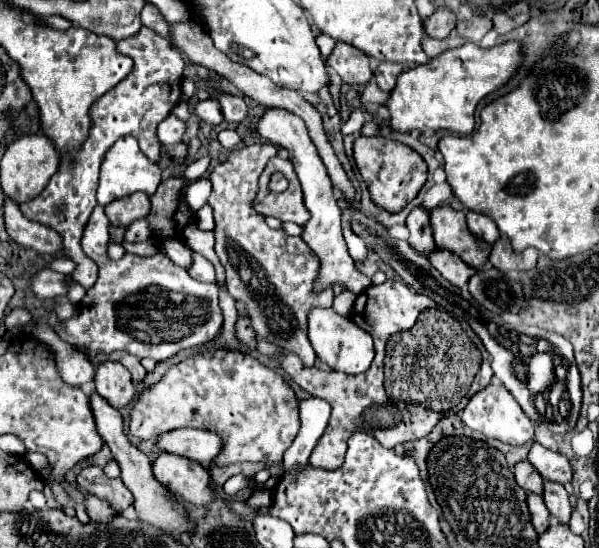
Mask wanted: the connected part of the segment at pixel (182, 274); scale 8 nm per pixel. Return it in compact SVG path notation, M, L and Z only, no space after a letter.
M96 206L90 214L90 220L84 228L81 246L96 264L98 264L98 280L92 288L86 290L86 296L78 302L78 314L70 320L58 320L54 326L56 334L72 344L88 350L88 358L94 358L98 352L110 354L114 350L130 352L138 358L154 358L156 362L174 356L176 352L192 346L200 346L216 336L222 328L222 310L218 306L218 286L194 280L186 268L176 266L164 252L154 256L134 256L126 254L120 260L108 258L108 218L102 206Z

